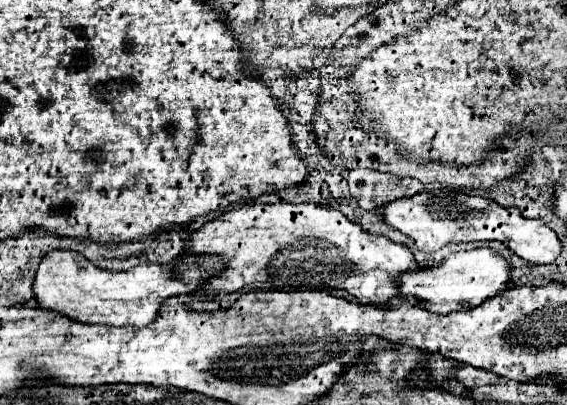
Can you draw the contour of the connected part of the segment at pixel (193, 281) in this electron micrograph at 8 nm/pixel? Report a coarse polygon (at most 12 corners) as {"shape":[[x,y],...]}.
{"shape":[[77,251],[41,259],[39,307],[79,323],[145,327],[167,297],[225,267],[211,257],[111,273]]}

